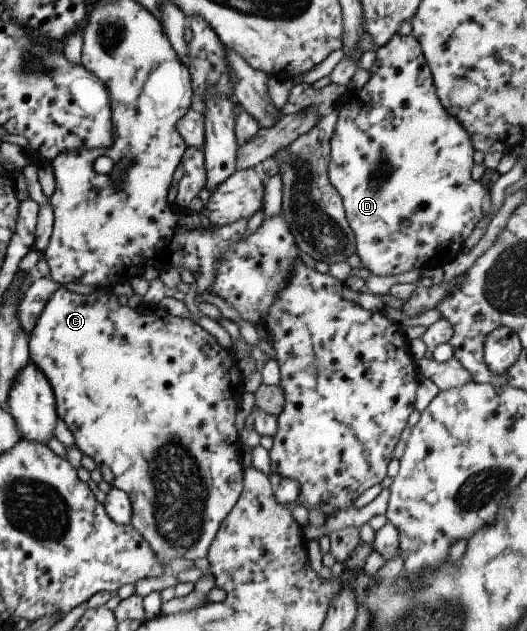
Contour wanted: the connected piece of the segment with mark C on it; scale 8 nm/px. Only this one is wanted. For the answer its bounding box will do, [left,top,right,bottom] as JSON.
[28,286,243,566]

